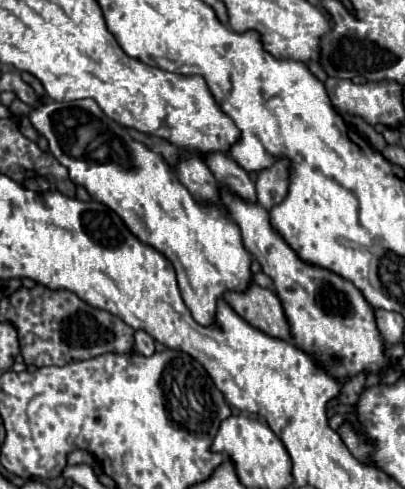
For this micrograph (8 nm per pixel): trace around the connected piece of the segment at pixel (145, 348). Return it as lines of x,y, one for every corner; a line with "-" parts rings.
137,331
135,333
135,351
145,355
145,357
151,357
155,353
155,341
151,335
147,335
145,331

